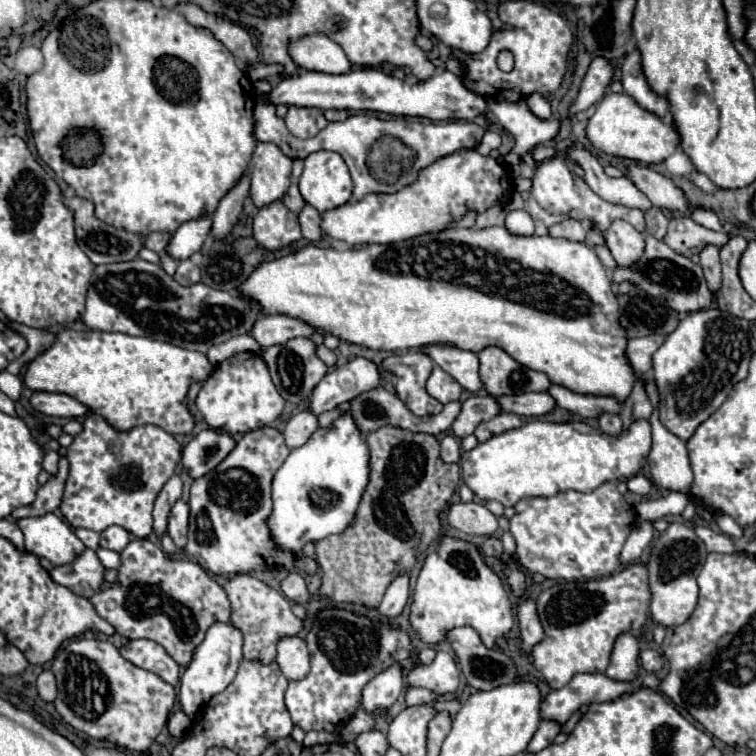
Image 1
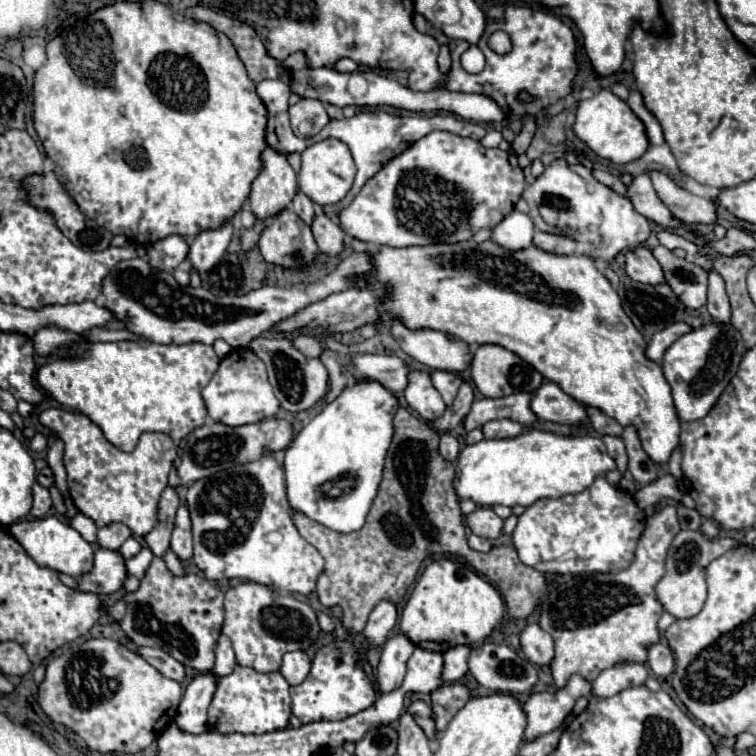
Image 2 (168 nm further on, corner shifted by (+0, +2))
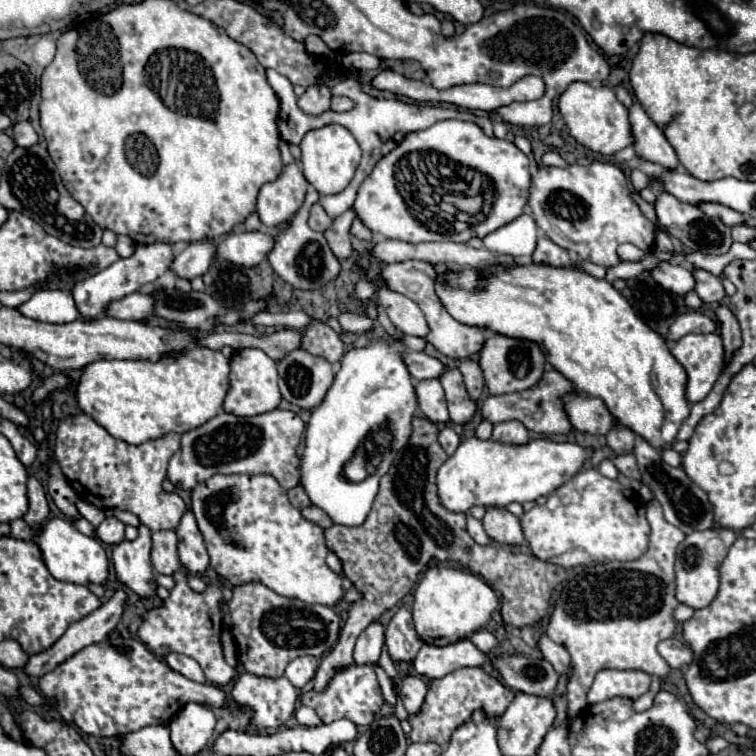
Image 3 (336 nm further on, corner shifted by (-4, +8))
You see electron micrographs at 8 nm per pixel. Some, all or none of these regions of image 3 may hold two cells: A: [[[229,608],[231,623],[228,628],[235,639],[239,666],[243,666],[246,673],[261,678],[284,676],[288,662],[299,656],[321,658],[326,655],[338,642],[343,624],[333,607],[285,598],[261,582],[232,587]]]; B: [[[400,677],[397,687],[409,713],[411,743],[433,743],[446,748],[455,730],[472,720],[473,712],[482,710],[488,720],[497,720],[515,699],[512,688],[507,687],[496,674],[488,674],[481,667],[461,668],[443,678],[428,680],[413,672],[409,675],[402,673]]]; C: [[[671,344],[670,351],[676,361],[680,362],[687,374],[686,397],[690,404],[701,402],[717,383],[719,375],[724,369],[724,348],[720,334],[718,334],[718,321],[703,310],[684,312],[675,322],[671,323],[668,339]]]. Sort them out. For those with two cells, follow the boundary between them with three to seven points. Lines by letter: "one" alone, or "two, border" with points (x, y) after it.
A: one
B: two, border (427, 680), (426, 694), (420, 708), (417, 712), (409, 714)
C: two, border (717, 331), (686, 333), (672, 342)

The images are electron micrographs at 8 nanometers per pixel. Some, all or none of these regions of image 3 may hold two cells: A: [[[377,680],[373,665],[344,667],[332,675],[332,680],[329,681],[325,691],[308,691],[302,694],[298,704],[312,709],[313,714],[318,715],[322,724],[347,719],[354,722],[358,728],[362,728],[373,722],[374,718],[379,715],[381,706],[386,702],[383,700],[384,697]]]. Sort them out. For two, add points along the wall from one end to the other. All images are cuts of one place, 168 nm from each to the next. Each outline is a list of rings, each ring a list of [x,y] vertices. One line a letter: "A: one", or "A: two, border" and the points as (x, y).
A: one

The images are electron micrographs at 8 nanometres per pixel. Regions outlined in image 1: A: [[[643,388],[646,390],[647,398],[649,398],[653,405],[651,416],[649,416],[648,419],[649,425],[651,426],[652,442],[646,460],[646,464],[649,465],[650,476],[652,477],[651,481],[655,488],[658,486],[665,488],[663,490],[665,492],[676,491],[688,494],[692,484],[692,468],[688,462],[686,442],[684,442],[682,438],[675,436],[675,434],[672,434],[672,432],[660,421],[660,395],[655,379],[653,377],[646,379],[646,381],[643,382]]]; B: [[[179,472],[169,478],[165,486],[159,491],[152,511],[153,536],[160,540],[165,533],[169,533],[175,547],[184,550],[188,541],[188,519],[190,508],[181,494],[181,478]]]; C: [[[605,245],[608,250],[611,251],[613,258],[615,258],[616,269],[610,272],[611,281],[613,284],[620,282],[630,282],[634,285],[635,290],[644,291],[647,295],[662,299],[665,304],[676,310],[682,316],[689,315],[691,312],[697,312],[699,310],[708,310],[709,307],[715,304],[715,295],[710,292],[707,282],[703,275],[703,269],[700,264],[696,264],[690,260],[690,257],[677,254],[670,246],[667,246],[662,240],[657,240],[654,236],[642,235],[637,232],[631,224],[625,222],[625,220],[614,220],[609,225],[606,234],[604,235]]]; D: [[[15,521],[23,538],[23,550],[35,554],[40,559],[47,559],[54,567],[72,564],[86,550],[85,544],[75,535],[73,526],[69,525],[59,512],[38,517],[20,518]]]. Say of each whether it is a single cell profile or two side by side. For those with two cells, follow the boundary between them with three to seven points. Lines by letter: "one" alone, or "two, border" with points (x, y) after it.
A: one
B: two, border (183, 498), (180, 498), (170, 509), (167, 518), (167, 532)
C: two, border (646, 236), (644, 250), (638, 260), (626, 268), (617, 267)
D: one

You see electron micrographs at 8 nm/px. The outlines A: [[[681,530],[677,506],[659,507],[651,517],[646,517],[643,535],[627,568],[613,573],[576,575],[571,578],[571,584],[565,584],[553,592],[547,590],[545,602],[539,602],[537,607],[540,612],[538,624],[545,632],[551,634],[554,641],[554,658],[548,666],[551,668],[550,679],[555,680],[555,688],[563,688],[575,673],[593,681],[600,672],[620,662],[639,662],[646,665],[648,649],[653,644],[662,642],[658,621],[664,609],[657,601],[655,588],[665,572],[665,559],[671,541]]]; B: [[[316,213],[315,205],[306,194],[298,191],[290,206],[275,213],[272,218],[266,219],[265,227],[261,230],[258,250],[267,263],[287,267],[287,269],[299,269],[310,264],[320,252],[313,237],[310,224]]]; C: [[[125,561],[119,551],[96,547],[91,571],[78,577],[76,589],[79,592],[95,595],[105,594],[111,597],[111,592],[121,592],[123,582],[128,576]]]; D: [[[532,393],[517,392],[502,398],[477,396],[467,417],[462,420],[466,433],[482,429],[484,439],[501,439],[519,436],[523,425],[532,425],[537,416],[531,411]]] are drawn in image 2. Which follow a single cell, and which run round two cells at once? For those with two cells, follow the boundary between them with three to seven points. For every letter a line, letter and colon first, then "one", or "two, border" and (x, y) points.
A: one
B: two, border (287, 207), (298, 215), (309, 225)
C: one
D: two, border (522, 425), (514, 419), (505, 417), (490, 419), (482, 428)

